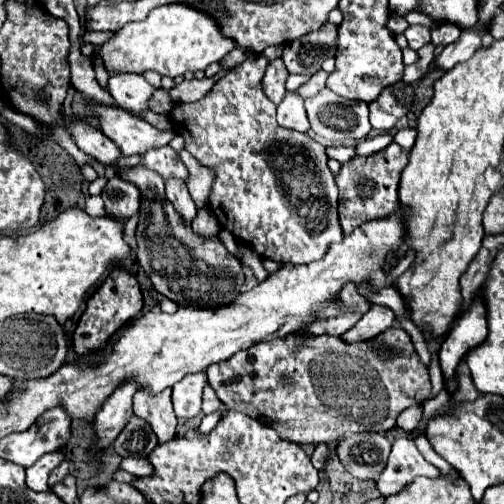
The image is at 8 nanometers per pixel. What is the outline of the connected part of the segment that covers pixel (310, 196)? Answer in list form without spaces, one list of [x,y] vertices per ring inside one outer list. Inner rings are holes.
[[[250,53],[244,63],[216,81],[200,101],[174,103],[168,117],[174,131],[184,137],[184,149],[190,151],[200,165],[214,171],[208,207],[220,227],[230,231],[242,245],[252,247],[262,259],[310,263],[322,259],[330,243],[344,239],[338,219],[338,187],[328,169],[326,147],[306,133],[288,131],[276,123],[276,105],[264,95],[262,87],[266,65],[268,59],[262,53]]]

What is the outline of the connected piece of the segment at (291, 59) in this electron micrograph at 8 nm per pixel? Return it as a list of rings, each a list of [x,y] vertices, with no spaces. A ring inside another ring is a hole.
[[[326,23],[320,31],[312,31],[284,47],[282,61],[288,73],[312,75],[320,71],[326,57],[336,53],[336,25]]]

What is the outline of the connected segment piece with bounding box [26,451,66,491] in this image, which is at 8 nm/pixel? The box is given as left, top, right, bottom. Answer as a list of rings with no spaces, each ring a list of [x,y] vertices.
[[[62,451],[42,455],[32,467],[26,469],[26,485],[28,485],[30,489],[34,489],[34,491],[48,491],[48,475],[50,475],[50,471],[54,471],[64,459],[66,459],[66,455],[64,455]]]

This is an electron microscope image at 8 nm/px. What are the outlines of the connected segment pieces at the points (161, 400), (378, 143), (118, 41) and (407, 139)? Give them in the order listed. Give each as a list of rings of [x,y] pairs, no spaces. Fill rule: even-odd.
[[[170,389],[160,395],[148,395],[148,391],[136,391],[134,415],[148,421],[160,443],[168,443],[176,435],[176,415],[170,401]]]
[[[388,133],[378,135],[378,137],[368,137],[356,145],[356,155],[372,155],[378,149],[384,149],[390,141],[392,141],[392,135],[388,135]]]
[[[172,3],[154,9],[144,21],[126,23],[108,43],[102,45],[100,57],[108,73],[144,73],[152,69],[160,75],[178,77],[188,71],[204,71],[210,63],[224,59],[234,47],[234,39],[224,37],[220,23],[216,23],[212,15],[186,3]]]
[[[400,129],[396,135],[394,135],[394,141],[404,149],[404,151],[410,151],[416,143],[416,129]]]

